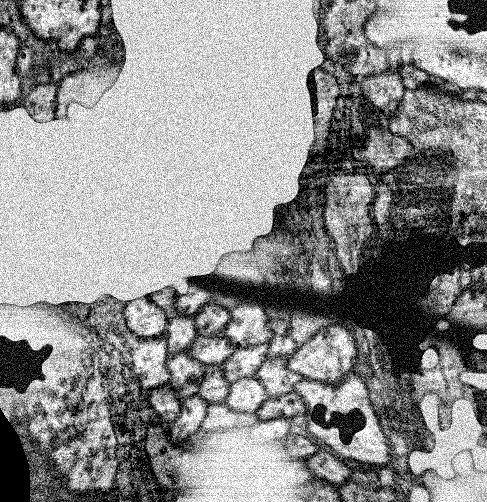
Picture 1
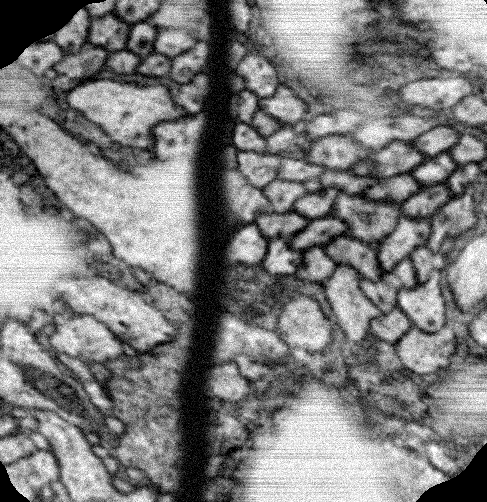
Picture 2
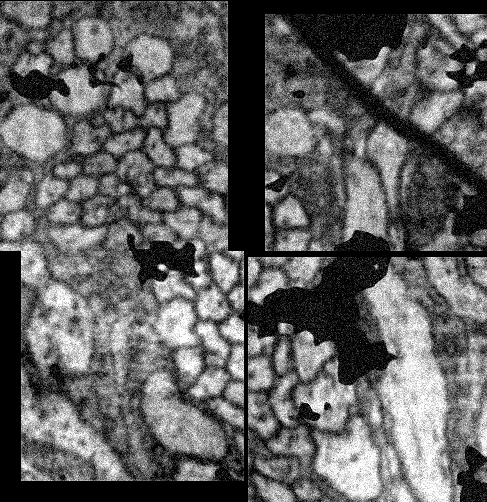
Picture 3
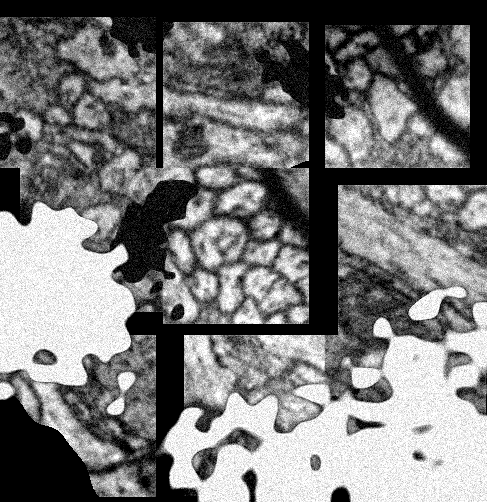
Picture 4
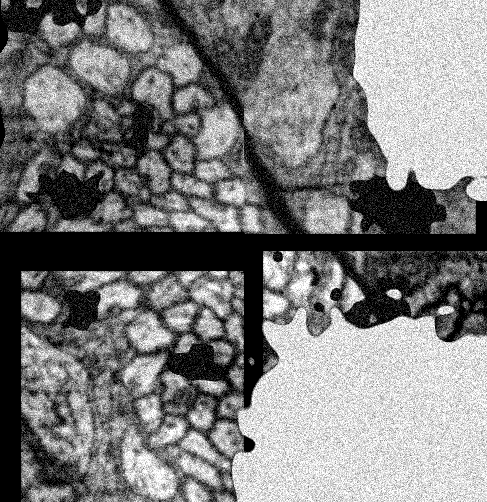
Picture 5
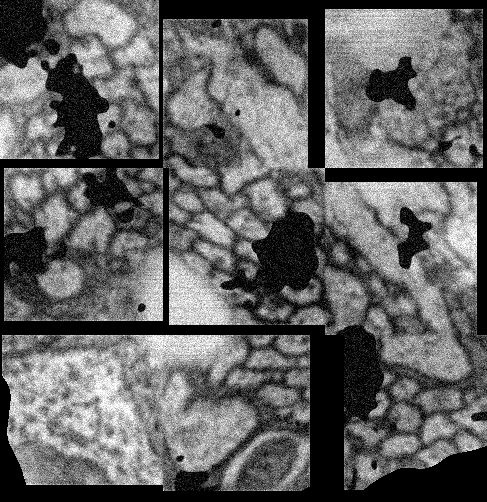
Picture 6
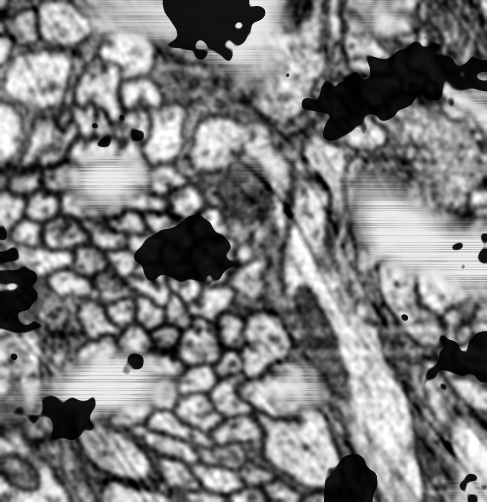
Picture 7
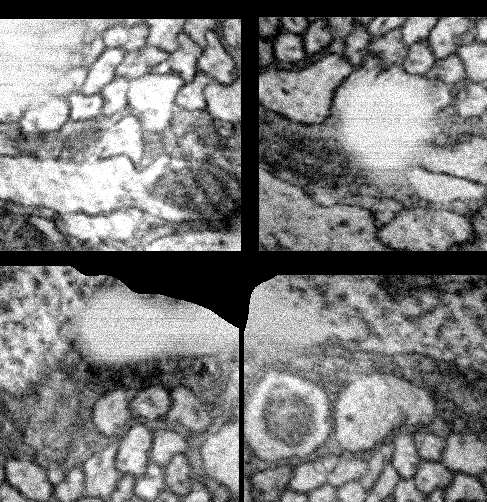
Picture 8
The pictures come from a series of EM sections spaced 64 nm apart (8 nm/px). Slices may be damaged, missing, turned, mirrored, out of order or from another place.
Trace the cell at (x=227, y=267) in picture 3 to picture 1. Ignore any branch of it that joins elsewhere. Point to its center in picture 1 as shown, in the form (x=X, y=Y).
(x=191, y=297)

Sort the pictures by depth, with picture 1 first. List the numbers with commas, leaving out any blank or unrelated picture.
1, 5, 7, 3, 2, 4, 6, 8

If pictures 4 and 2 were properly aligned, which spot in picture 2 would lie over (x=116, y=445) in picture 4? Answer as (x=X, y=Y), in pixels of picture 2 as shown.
(x=138, y=498)

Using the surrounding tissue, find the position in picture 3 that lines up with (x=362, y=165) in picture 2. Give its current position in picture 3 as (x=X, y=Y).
(x=121, y=212)

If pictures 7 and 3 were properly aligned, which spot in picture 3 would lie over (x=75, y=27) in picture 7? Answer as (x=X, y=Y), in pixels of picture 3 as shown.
(x=103, y=46)

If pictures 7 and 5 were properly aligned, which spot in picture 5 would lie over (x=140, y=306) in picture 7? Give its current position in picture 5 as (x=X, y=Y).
(x=205, y=314)

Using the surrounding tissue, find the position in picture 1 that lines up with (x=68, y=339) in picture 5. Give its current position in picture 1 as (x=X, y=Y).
(x=80, y=315)

